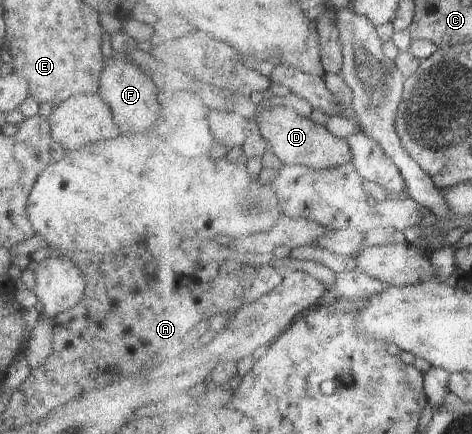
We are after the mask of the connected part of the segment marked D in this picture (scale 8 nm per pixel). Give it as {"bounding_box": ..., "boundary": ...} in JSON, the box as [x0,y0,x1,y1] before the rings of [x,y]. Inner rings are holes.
{"bounding_box":[256,104,354,169],"boundary":[[[291,104],[267,107],[256,116],[256,124],[284,166],[305,165],[312,169],[330,169],[354,162],[348,140],[335,136],[326,125],[316,124],[311,117],[298,114]]]}

